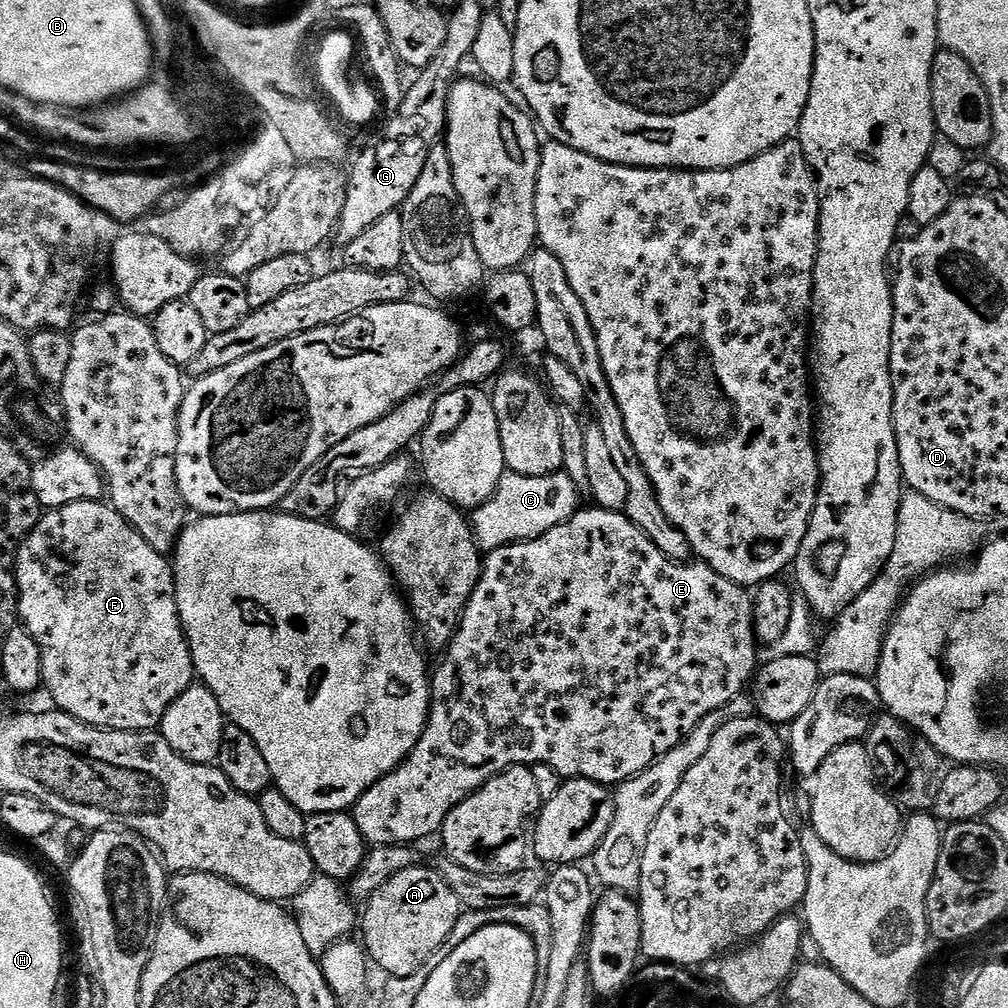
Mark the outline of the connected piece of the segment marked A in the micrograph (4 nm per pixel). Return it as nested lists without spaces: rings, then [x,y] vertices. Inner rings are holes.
[[[413,866],[390,878],[362,908],[362,947],[371,963],[389,977],[414,974],[450,937],[462,913],[454,890],[446,886],[439,871]]]

